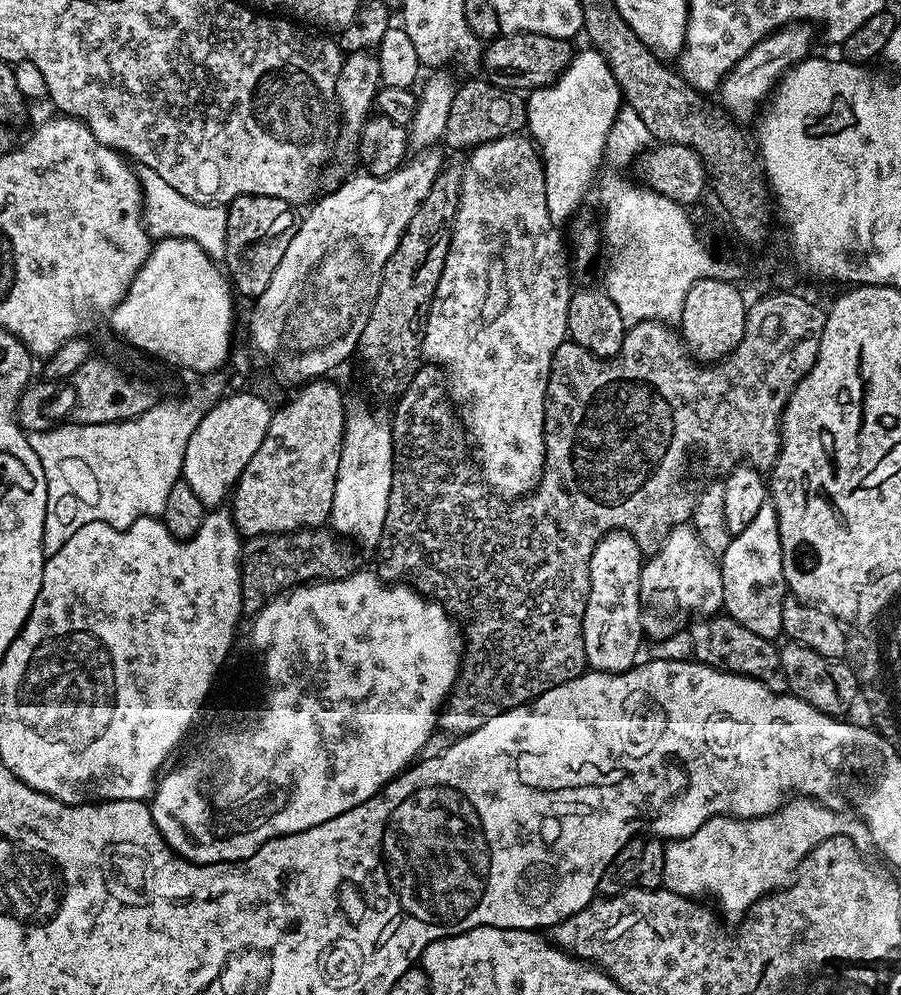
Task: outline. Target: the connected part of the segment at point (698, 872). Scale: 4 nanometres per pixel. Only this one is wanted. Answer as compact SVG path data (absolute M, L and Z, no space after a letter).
M792 798L769 816L756 816L752 820L714 816L698 826L694 834L673 840L665 847L663 887L689 898L704 898L700 896L709 892L721 913L743 917L763 896L785 887L801 862L819 844L841 835L840 824L847 822L847 815L847 811L827 808L819 800Z

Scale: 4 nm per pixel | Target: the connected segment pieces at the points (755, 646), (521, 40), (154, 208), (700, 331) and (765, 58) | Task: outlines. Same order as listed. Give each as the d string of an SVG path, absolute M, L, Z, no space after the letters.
M727 614L705 616L697 619L696 622L696 625L691 625L690 635L692 637L692 656L699 663L709 664L710 667L716 668L720 672L733 672L739 676L751 676L753 680L772 682L772 679L777 679L780 671L780 654L773 641L758 638L758 634L746 630L746 626L742 626L742 622L738 622L734 617Z
M510 32L491 41L482 52L483 75L500 88L511 88L527 94L534 88L544 88L568 69L574 55L573 45L562 38L533 32Z
M143 166L136 168L136 176L140 179L140 188L144 191L144 223L148 226L148 235L153 241L166 238L186 238L198 246L213 260L223 261L226 250L226 218L227 207L218 204L199 204L186 194L178 194L170 182L165 182L154 170Z
M700 280L694 282L686 295L685 306L678 321L682 339L689 349L701 348L709 361L715 362L728 355L736 343L744 336L746 300L740 297L735 283L720 280Z
M807 23L789 24L786 28L779 28L771 32L766 39L752 47L742 59L721 80L718 95L724 105L723 109L733 121L748 120L759 113L760 107L771 97L772 92L779 85L780 77L799 64L809 59L812 48L812 32Z

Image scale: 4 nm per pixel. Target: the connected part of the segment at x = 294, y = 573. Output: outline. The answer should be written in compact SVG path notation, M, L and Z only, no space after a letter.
M328 526L299 528L296 532L279 532L273 536L254 536L245 539L242 544L244 557L240 565L241 609L245 613L255 614L273 596L281 595L301 584L315 584L322 580L344 580L357 571L355 551L357 552L357 549L349 541L337 536Z

